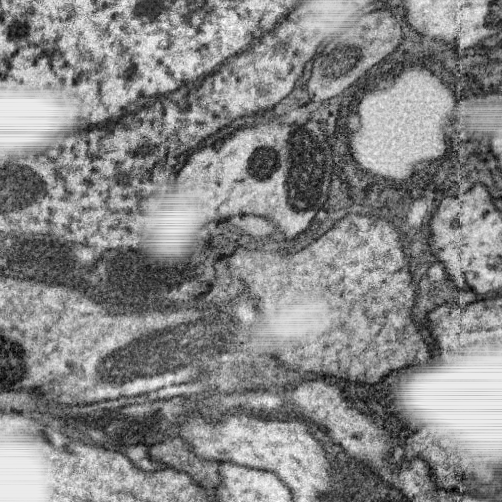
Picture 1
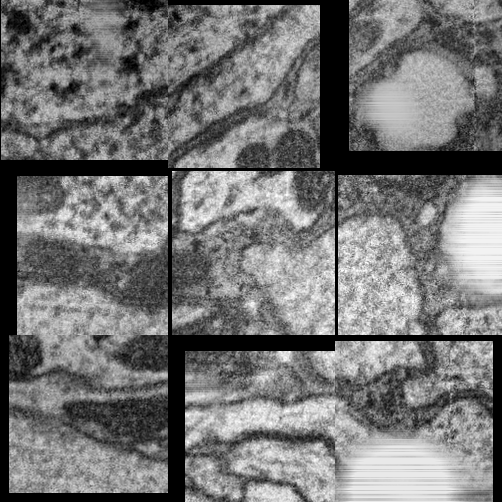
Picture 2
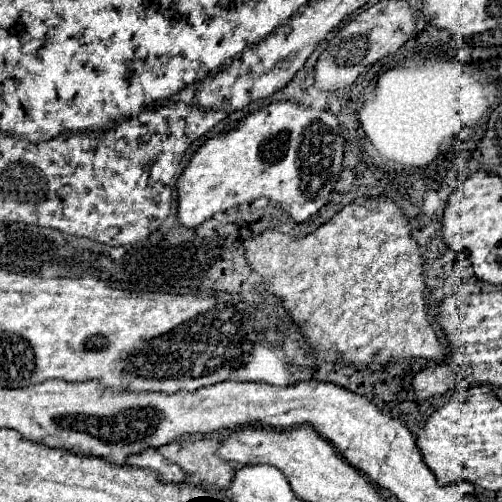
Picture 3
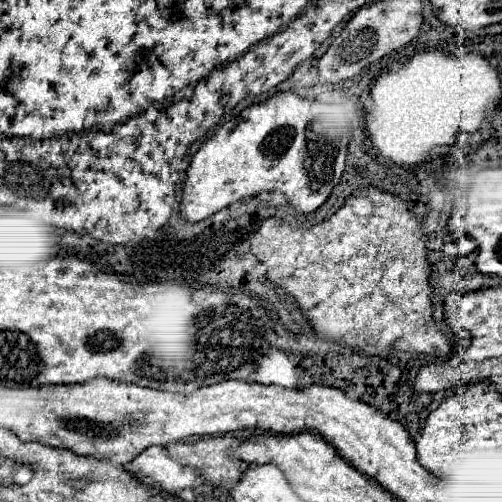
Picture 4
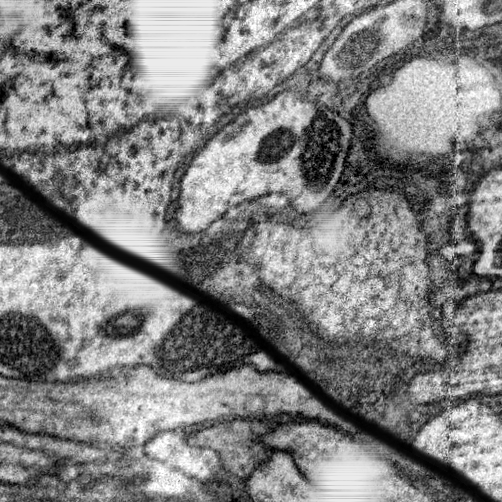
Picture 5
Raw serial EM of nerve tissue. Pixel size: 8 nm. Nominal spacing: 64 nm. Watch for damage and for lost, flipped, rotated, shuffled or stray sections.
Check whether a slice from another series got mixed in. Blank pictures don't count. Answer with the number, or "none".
none

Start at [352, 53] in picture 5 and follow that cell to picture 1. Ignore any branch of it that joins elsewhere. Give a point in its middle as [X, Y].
[376, 36]

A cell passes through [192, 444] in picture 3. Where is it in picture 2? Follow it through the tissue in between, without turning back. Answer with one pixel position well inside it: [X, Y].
[206, 473]

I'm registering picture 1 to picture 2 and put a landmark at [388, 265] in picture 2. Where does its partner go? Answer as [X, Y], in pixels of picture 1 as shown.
[385, 258]

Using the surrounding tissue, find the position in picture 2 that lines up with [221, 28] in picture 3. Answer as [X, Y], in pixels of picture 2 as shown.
[206, 33]

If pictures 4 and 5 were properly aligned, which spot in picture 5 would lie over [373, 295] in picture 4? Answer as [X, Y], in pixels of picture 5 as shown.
[366, 306]

